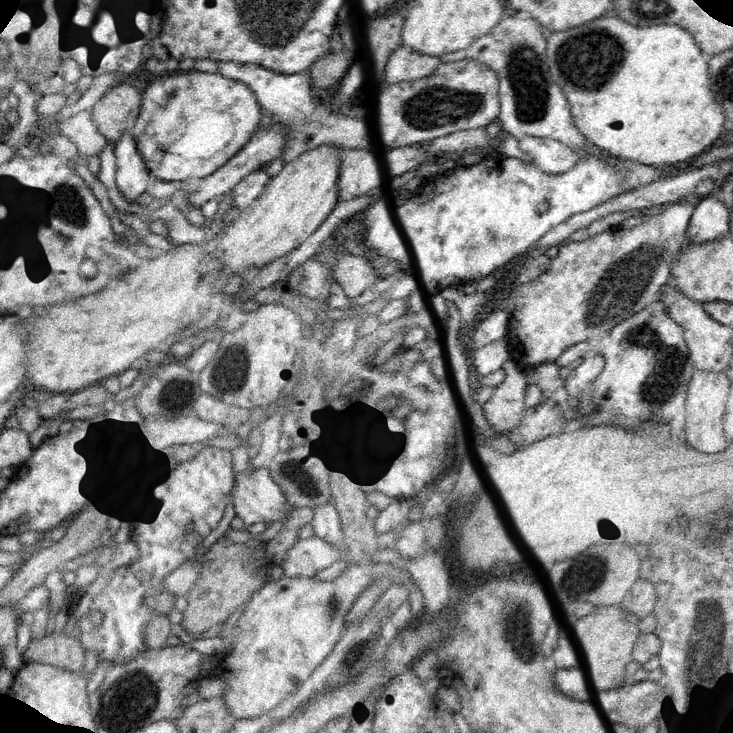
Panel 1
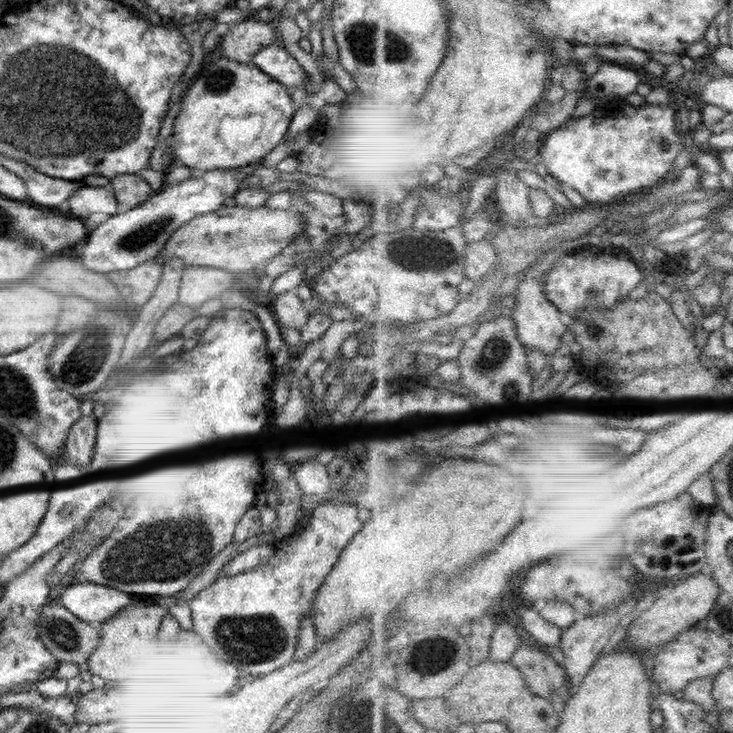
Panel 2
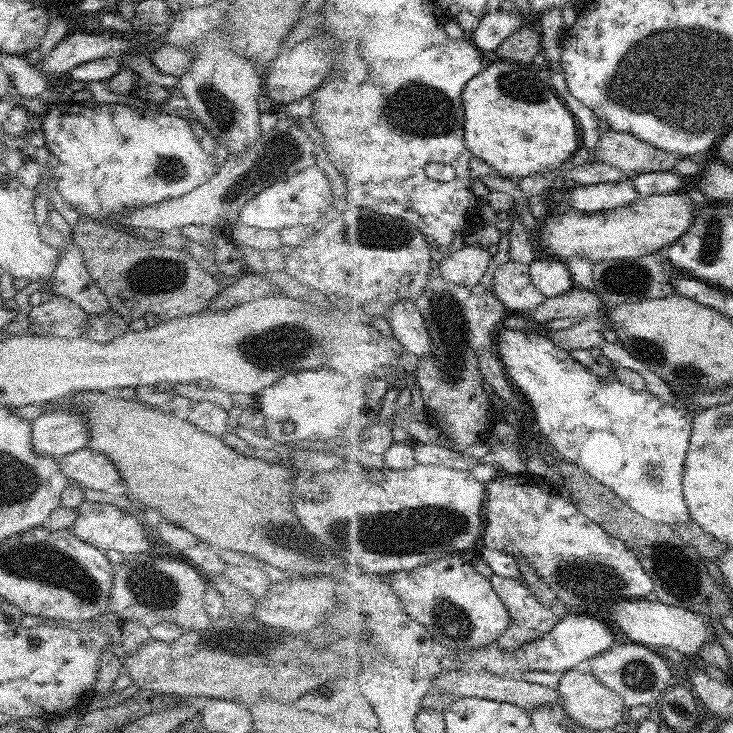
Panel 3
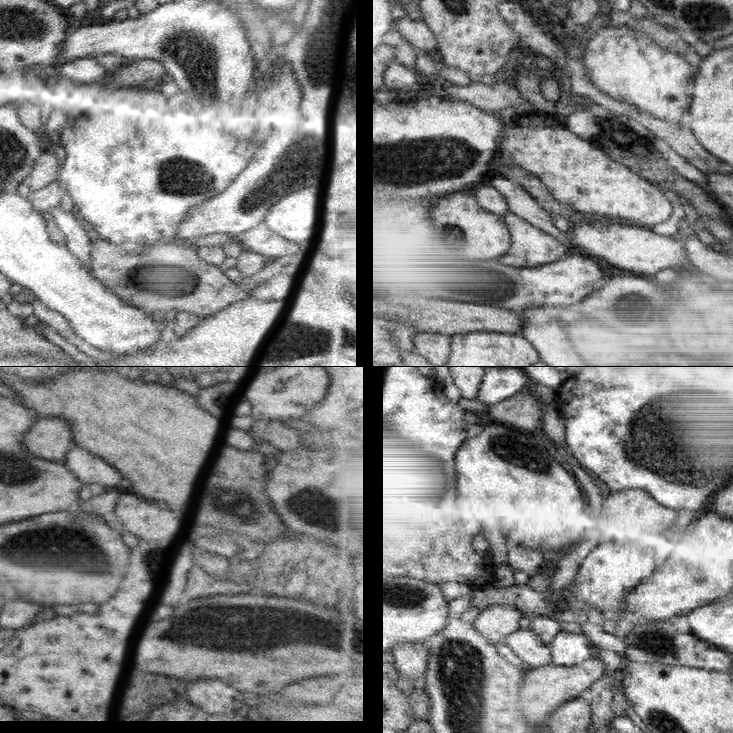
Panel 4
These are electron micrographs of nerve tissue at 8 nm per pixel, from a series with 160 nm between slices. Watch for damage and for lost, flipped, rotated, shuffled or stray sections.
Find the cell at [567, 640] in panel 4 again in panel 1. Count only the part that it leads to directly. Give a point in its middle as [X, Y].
[363, 171]

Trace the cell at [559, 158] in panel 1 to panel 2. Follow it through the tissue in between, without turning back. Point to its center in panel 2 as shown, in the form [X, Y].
[79, 441]

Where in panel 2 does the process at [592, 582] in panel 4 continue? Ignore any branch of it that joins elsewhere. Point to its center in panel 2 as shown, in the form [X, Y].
[88, 200]

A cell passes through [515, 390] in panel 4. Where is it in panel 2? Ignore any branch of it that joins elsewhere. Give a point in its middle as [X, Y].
[273, 61]

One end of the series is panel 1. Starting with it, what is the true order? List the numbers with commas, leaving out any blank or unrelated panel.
1, 2, 3, 4

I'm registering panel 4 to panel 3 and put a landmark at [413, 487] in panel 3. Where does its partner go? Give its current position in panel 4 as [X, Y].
[417, 117]

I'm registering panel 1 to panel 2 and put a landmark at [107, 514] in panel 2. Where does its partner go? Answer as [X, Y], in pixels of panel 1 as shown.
[620, 213]

